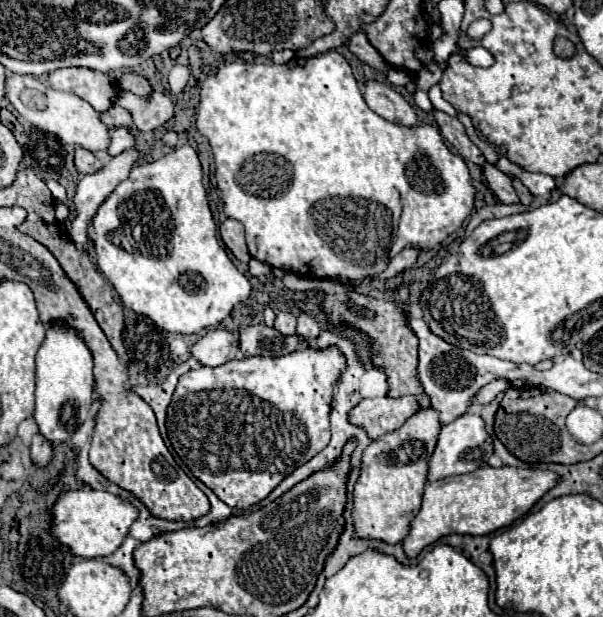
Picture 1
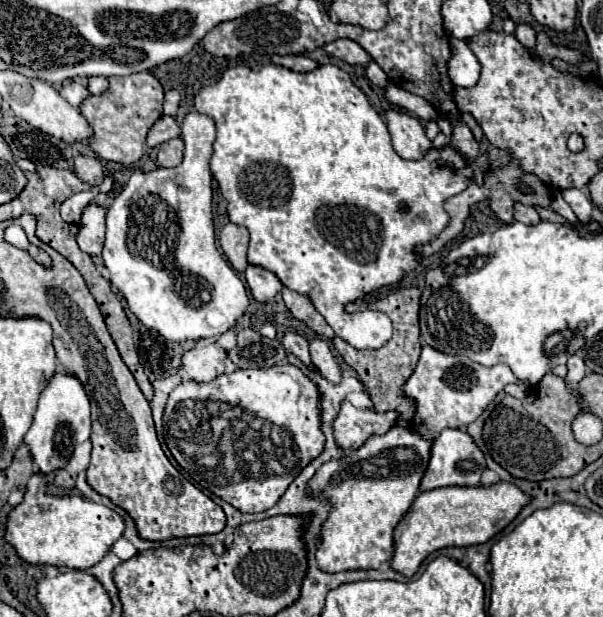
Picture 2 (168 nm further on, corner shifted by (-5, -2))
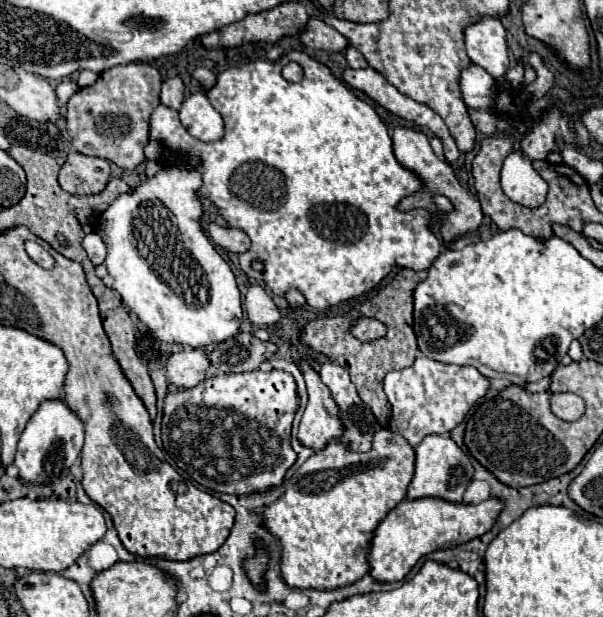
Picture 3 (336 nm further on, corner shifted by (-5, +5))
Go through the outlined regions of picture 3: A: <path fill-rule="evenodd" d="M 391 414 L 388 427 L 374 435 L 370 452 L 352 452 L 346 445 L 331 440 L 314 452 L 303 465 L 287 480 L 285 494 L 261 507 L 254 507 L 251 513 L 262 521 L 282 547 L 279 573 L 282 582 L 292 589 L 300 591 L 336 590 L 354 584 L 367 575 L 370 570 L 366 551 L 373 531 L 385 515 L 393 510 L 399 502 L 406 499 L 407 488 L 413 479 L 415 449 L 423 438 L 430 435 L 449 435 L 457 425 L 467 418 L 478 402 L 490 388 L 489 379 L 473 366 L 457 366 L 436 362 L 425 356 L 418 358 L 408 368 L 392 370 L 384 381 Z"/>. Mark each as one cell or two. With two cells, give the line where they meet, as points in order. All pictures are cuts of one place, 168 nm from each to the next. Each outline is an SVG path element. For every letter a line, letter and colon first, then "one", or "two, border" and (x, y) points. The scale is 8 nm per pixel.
A: two, border (387, 428), (394, 433), (398, 433), (413, 447)

